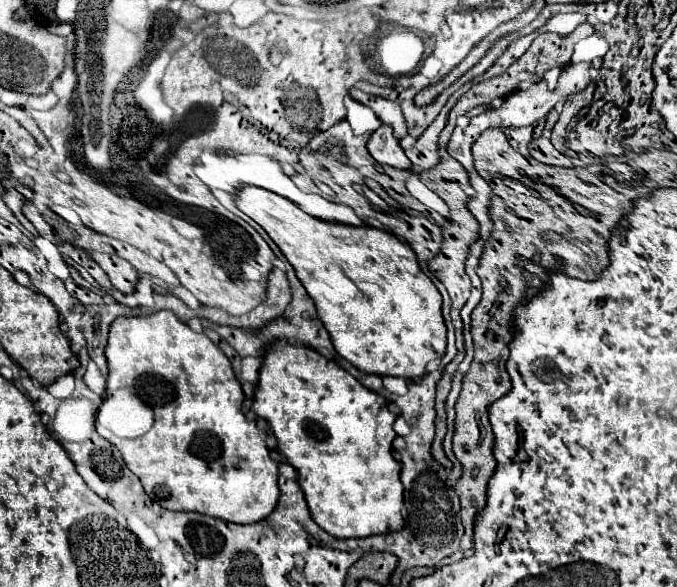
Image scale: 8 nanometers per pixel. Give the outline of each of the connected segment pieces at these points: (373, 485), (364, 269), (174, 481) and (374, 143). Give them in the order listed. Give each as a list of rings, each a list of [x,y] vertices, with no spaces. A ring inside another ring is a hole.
[[[271,342],[267,346],[267,350],[263,352],[263,362],[259,368],[259,380],[255,386],[255,396],[253,396],[253,406],[251,410],[263,418],[271,432],[277,438],[277,450],[289,460],[289,464],[297,470],[297,484],[301,486],[303,494],[305,494],[305,502],[309,506],[311,518],[315,520],[315,524],[319,528],[323,528],[327,534],[335,536],[335,538],[365,538],[365,536],[373,536],[373,534],[385,534],[391,530],[401,530],[403,528],[403,516],[401,516],[401,506],[403,506],[403,484],[399,480],[399,472],[401,472],[401,464],[391,456],[391,442],[397,436],[393,430],[393,422],[397,418],[395,412],[391,412],[387,408],[387,400],[377,394],[367,390],[365,386],[361,386],[349,372],[345,372],[341,366],[337,366],[333,360],[327,360],[325,356],[321,356],[319,352],[315,352],[309,346],[303,344],[285,344],[285,342]]]
[[[241,186],[235,198],[237,208],[253,218],[269,238],[279,246],[283,256],[295,268],[297,278],[315,302],[319,320],[331,336],[339,356],[349,360],[357,370],[377,376],[417,378],[425,374],[427,362],[445,354],[445,322],[441,316],[441,294],[419,268],[417,254],[409,244],[387,230],[373,226],[347,226],[325,222],[303,212],[295,202],[257,186]]]
[[[159,310],[147,316],[123,316],[117,318],[111,328],[109,328],[109,338],[107,338],[107,346],[105,346],[105,358],[107,358],[107,392],[111,390],[119,390],[125,386],[131,386],[137,390],[137,394],[155,408],[155,426],[151,432],[139,436],[139,438],[119,438],[119,436],[103,436],[107,438],[113,446],[117,446],[117,450],[121,452],[127,468],[141,480],[145,492],[149,494],[149,498],[153,498],[159,506],[167,508],[167,510],[183,510],[183,512],[199,512],[199,514],[207,514],[213,518],[221,518],[227,522],[235,522],[235,524],[253,524],[257,520],[267,518],[273,508],[277,506],[278,488],[278,464],[269,456],[269,448],[265,444],[267,432],[261,430],[255,422],[247,424],[245,414],[241,412],[241,402],[243,402],[243,390],[239,380],[233,374],[231,362],[229,358],[205,336],[205,334],[197,334],[193,332],[185,322],[181,322],[177,316],[173,316],[167,310]]]
[[[381,124],[369,136],[367,150],[379,164],[389,164],[389,166],[401,168],[401,170],[411,168],[411,160],[405,156],[403,148],[399,146],[399,140],[393,136],[393,128],[389,124]]]

